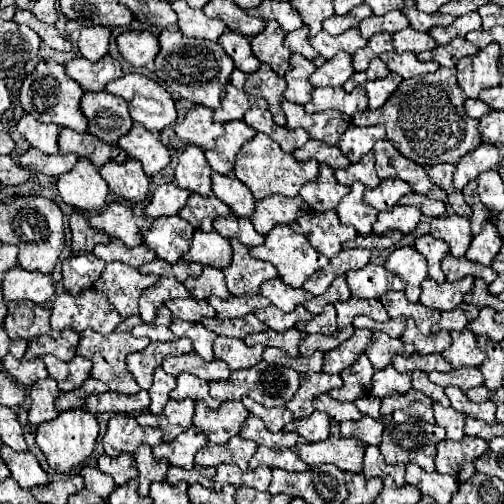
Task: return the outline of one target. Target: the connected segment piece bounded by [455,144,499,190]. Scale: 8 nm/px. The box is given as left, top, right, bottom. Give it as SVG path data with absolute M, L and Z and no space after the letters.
M481 144L477 150L463 156L463 160L457 164L455 172L455 188L463 190L471 180L477 180L479 174L495 168L499 164L499 148L491 144Z

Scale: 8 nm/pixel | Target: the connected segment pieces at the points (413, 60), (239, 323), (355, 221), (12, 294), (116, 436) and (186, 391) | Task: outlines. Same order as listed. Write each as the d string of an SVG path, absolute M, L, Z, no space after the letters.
M385 52L379 58L387 64L389 72L399 74L401 78L415 78L415 76L421 76L421 74L435 72L439 68L439 64L435 64L435 62L419 62L413 52L403 52L403 54Z
M247 314L243 318L235 318L235 320L219 320L219 318L207 318L201 320L203 326L219 336L229 336L229 338L239 338L243 340L247 334L251 332L263 332L267 330L267 326L263 326L263 322L259 322L255 318L255 314Z
M353 184L351 192L337 206L337 214L343 224L355 226L359 234L371 234L371 226L377 220L377 210L363 204L363 192L363 184Z
M19 266L7 272L1 288L5 300L31 300L35 304L43 304L55 294L53 280L49 274L27 272Z
M115 414L109 420L109 428L103 436L103 448L107 456L119 456L123 452L137 452L137 448L141 444L149 444L149 446L157 446L161 444L163 432L159 432L159 428L143 428L137 424L137 420L133 416L127 414Z
M181 374L177 378L177 386L175 390L171 392L171 398L175 400L185 400L185 398L191 398L191 400L203 400L207 406L211 406L213 410L217 410L221 406L219 400L211 398L209 396L209 382L203 380L203 378L197 378L197 376L191 376L191 374Z

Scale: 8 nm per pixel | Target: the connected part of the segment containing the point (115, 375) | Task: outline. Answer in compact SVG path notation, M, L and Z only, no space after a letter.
M85 330L85 332L81 332L81 340L79 340L79 346L77 346L77 354L93 362L91 376L97 378L97 380L101 380L101 382L105 382L109 386L109 390L135 394L141 388L135 382L135 376L129 372L129 368L125 364L125 358L127 358L127 354L131 354L135 350L143 350L147 344L149 344L147 338L135 338L131 332L117 332L115 330L111 336L101 336L95 330Z

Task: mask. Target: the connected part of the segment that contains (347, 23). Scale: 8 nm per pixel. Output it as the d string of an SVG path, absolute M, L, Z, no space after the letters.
M347 14L347 16L331 16L331 18L327 18L323 22L323 30L327 30L331 36L337 36L337 34L349 30L349 28L355 28L357 22L359 20L353 18L351 14Z

